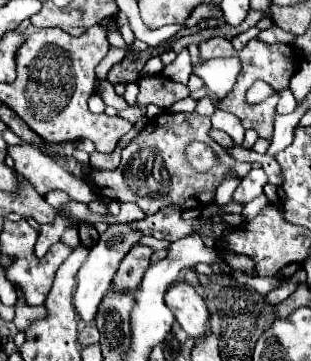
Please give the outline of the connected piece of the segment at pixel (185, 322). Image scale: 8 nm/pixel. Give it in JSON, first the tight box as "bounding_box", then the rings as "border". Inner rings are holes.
{"bounding_box":[165,281,207,339],"border":[[[187,281],[173,283],[165,293],[165,305],[175,315],[177,323],[185,329],[187,335],[199,339],[205,333],[207,307],[203,297]]]}

